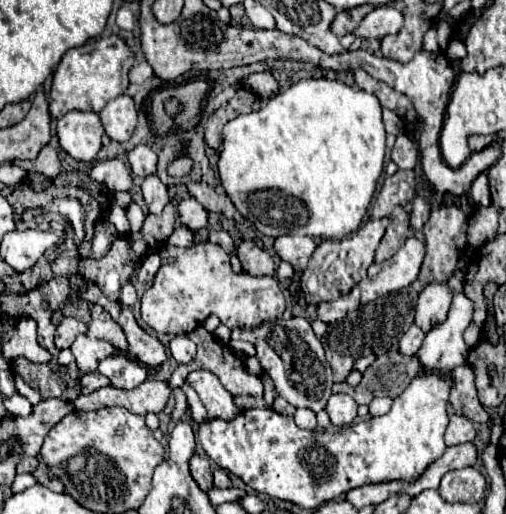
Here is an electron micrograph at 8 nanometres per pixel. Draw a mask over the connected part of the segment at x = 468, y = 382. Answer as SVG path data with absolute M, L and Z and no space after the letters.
M468 365L457 367L452 372L453 385L450 392L450 404L454 406L456 414L462 414L474 422L486 424L488 412L482 408L476 396L474 372Z

